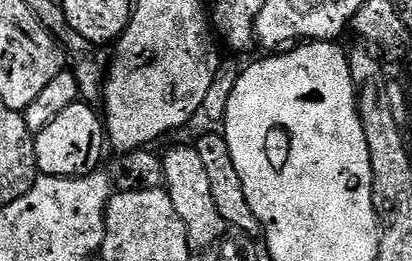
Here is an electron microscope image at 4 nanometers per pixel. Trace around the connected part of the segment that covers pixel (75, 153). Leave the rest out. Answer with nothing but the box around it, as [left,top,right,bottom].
[35,100,105,178]

